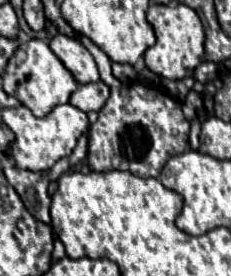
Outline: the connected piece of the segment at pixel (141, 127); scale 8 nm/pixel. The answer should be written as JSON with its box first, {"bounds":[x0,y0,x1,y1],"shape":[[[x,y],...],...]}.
{"bounds":[74,33,190,177],"shape":[[[74,33],[74,37],[94,55],[100,79],[110,85],[110,99],[106,101],[104,109],[98,113],[98,121],[88,129],[88,165],[92,171],[130,171],[138,177],[160,177],[162,167],[166,161],[178,153],[190,151],[188,131],[190,123],[184,119],[182,105],[152,87],[146,87],[138,81],[122,83],[110,71],[110,59],[102,53],[86,35]]]}

